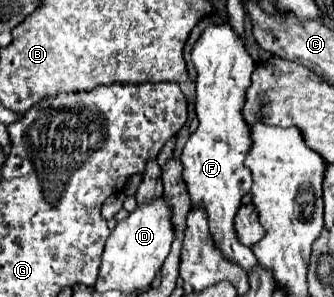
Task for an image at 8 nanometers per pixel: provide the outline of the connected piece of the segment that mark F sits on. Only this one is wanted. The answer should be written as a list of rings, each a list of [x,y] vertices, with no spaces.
[[[229,22],[207,26],[191,48],[191,60],[197,70],[195,114],[199,118],[199,128],[189,136],[181,152],[183,180],[191,196],[191,206],[203,206],[207,212],[215,246],[223,256],[227,256],[227,260],[239,264],[245,272],[251,272],[259,262],[251,248],[239,242],[233,220],[241,206],[241,198],[249,194],[253,184],[249,170],[245,170],[245,154],[249,154],[249,146],[253,142],[249,140],[249,126],[245,126],[241,108],[245,102],[245,90],[251,84],[255,60]]]

